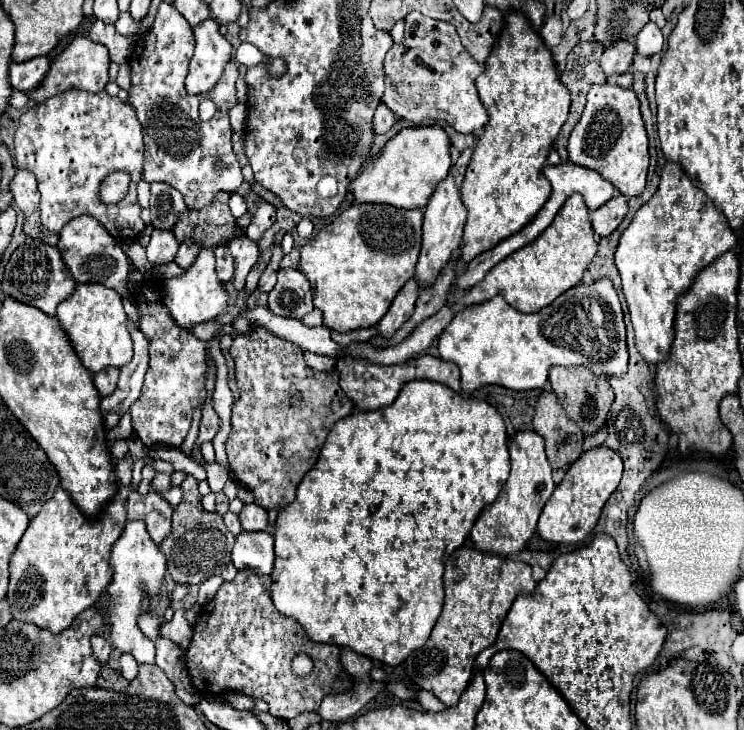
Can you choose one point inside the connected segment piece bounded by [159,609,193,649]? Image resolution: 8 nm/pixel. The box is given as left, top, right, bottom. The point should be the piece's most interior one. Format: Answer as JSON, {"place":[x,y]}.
{"place":[178,630]}

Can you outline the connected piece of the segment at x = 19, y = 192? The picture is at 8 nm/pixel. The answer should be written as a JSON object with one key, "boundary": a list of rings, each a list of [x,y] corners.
{"boundary":[[[19,169],[15,173],[15,177],[9,183],[9,189],[13,193],[13,201],[15,205],[25,213],[33,213],[39,209],[39,191],[37,191],[37,181],[35,175],[31,175],[29,171]]]}

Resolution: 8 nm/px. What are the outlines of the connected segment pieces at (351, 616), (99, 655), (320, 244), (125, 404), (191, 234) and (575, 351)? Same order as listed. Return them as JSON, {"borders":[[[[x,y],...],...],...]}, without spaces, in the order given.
{"borders":[[[[409,381],[403,385],[399,397],[383,409],[377,411],[353,411],[347,419],[335,423],[329,431],[317,465],[303,477],[297,487],[297,499],[279,509],[275,523],[275,565],[271,573],[271,599],[275,607],[297,619],[307,635],[317,643],[331,643],[339,647],[351,647],[353,651],[381,661],[385,665],[399,665],[407,659],[413,649],[423,647],[429,639],[431,629],[443,607],[443,565],[445,559],[463,545],[467,539],[477,515],[485,505],[489,505],[501,491],[503,483],[509,477],[509,451],[507,451],[507,433],[503,417],[485,401],[465,399],[459,393],[451,391],[447,385],[435,381]]],[[[95,635],[95,637],[91,639],[91,645],[93,645],[93,655],[95,655],[95,659],[97,659],[101,665],[105,665],[105,663],[109,661],[109,657],[111,657],[111,645],[109,645],[109,641],[107,641],[103,635]]],[[[351,205],[333,223],[325,225],[301,247],[301,271],[311,283],[313,305],[323,311],[323,325],[331,331],[373,327],[387,313],[397,291],[415,275],[421,251],[421,209],[397,209],[391,205]]],[[[129,319],[129,333],[135,343],[135,355],[133,359],[121,367],[119,375],[119,385],[113,391],[113,395],[101,399],[101,411],[103,413],[117,413],[123,415],[129,411],[129,407],[135,403],[135,399],[141,395],[143,379],[149,367],[149,353],[147,353],[147,337],[141,335],[139,327]]],[[[221,191],[215,195],[211,205],[199,211],[185,211],[175,223],[175,237],[177,241],[193,239],[203,247],[215,247],[219,243],[229,243],[233,237],[243,235],[241,229],[235,229],[235,217],[229,211],[229,193]]],[[[609,279],[595,281],[591,285],[575,285],[563,295],[559,295],[551,305],[537,313],[515,311],[503,297],[493,297],[479,305],[467,307],[457,313],[447,329],[439,335],[437,343],[443,361],[457,363],[461,369],[461,391],[473,393],[483,385],[501,385],[513,391],[541,389],[547,381],[547,371],[551,365],[585,365],[595,375],[617,375],[623,377],[627,371],[627,343],[625,343],[625,323],[621,303]]]]}

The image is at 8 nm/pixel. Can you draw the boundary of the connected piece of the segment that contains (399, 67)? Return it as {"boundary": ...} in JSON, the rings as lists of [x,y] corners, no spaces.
{"boundary":[[[411,11],[405,17],[405,41],[393,45],[385,57],[383,103],[403,119],[421,123],[423,119],[443,119],[457,133],[475,133],[487,123],[487,111],[477,95],[475,79],[483,71],[461,45],[453,25]]]}

